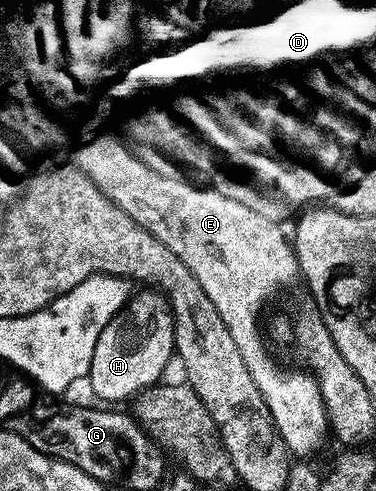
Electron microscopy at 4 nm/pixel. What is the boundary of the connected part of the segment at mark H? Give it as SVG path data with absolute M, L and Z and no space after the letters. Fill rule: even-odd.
M139 292L132 297L130 305L108 324L97 341L96 352L89 377L91 390L100 398L100 403L115 404L111 402L130 403L144 390L160 385L164 381L163 373L167 370L171 358L175 353L175 317L171 314L168 299L158 292Z

